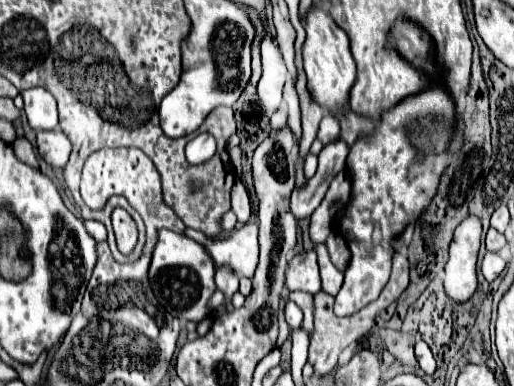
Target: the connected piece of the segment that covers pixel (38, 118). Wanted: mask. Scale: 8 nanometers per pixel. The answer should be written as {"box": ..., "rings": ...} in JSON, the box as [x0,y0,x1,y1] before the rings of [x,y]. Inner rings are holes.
{"box":[21,87,57,131],"rings":[[[43,87],[21,91],[25,99],[25,115],[35,131],[49,131],[57,127],[57,103]]]}

